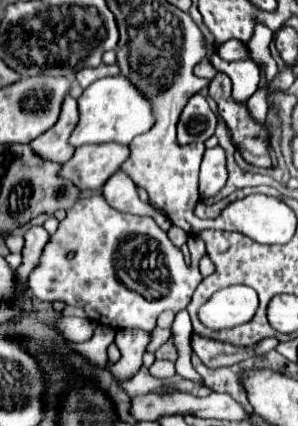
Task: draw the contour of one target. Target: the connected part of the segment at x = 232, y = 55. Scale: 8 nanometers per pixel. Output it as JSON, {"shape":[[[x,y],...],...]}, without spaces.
{"shape":[[[235,39],[223,43],[223,45],[217,49],[217,55],[219,55],[221,59],[235,59],[235,61],[249,57],[247,47],[245,47],[241,41],[235,41]]]}

